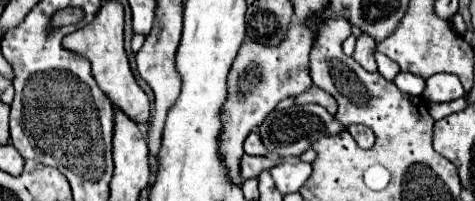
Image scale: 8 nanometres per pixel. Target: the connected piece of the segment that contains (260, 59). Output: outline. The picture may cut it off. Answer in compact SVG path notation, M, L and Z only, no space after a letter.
M292 23L288 27L286 39L276 47L262 47L254 41L242 43L238 57L232 65L232 71L228 75L230 95L228 103L224 103L224 131L220 137L224 163L228 165L234 183L240 183L240 155L244 155L242 143L248 137L248 133L252 133L252 129L256 129L266 119L266 115L274 111L274 105L278 105L280 99L288 95L300 95L312 85L308 75L308 55L314 37L316 33L312 31L312 27Z

